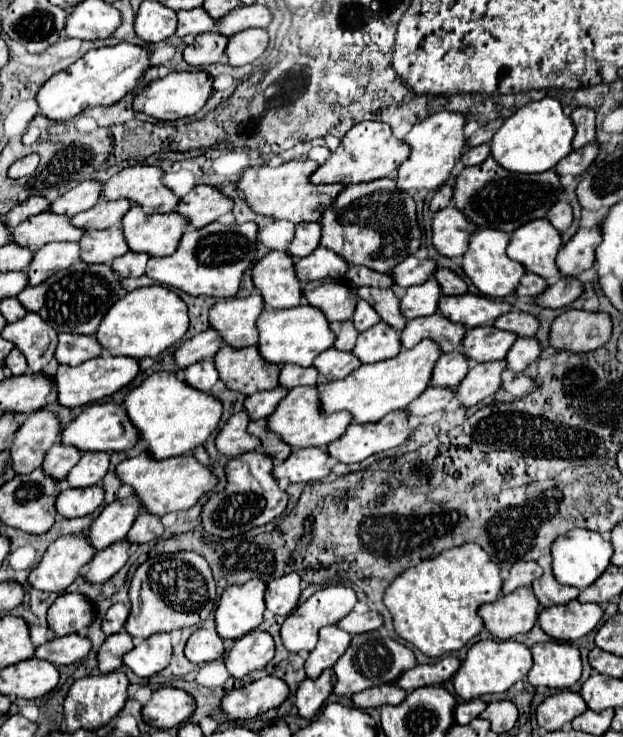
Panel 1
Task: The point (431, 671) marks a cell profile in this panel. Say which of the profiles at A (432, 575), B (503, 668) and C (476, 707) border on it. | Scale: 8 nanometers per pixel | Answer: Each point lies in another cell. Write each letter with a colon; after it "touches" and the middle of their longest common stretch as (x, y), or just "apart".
A: touches (443, 655)
B: touches (457, 670)
C: apart

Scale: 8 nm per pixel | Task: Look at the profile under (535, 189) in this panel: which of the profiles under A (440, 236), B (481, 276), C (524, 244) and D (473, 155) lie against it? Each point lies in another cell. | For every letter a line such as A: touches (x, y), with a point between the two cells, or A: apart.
A: touches (465, 215)
B: touches (495, 228)
C: touches (527, 223)
D: touches (478, 163)

